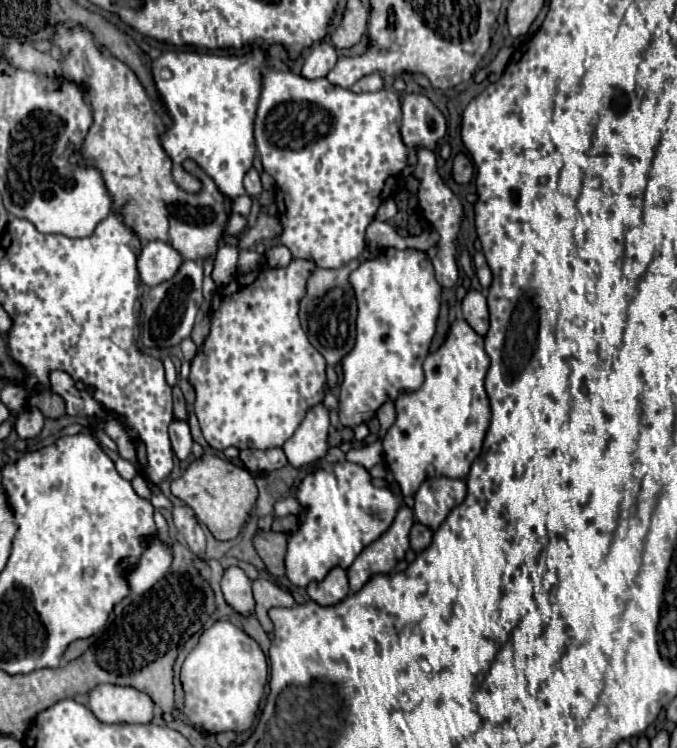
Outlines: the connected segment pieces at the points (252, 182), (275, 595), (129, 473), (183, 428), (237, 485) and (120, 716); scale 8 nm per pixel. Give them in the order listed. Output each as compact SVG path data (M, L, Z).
M250 168L244 176L244 188L246 194L252 198L258 198L258 194L262 192L262 184L260 184L260 174L256 172L256 168Z
M256 578L252 582L252 590L254 590L254 602L256 602L254 614L256 614L258 622L262 624L264 632L270 634L274 626L268 618L268 610L274 606L294 606L294 600L286 590L278 588L276 584L272 584L270 580L264 580L264 578Z
M119 458L115 462L115 467L120 476L128 481L131 481L138 474L136 467L129 461L122 458Z
M174 418L170 424L170 442L172 442L172 450L174 454L184 460L190 450L192 450L192 436L190 436L190 428L188 422Z
M204 454L202 458L196 458L178 480L172 480L172 494L184 500L196 512L198 520L210 528L214 538L232 540L246 522L246 516L256 502L258 490L252 474L246 468L234 466L216 454Z
M100 684L90 692L90 710L104 724L148 724L154 716L154 702L130 686Z

